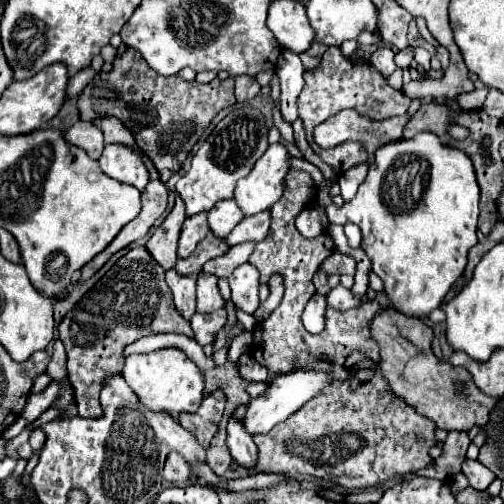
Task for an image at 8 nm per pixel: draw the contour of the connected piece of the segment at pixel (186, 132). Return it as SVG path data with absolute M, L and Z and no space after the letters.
M128 47L124 53L116 55L112 71L98 73L84 87L78 99L78 111L80 119L86 121L96 121L104 115L118 117L130 131L134 131L136 145L142 147L142 151L152 159L160 179L168 181L168 177L182 167L194 143L204 135L216 113L234 103L234 77L224 81L216 77L208 85L184 81L178 75L164 77L150 71L138 51Z

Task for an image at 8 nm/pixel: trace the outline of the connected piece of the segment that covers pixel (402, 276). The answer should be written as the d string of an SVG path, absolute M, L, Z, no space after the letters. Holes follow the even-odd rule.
M420 133L412 139L400 139L376 151L376 159L370 165L368 177L360 185L354 199L346 201L342 207L330 205L325 211L330 223L356 223L362 229L362 249L370 257L374 273L382 279L384 291L394 309L406 317L426 319L442 305L446 293L466 269L468 251L478 241L478 203L480 189L470 157L460 149L442 145L434 133ZM418 165L430 165L430 179L428 185L420 187L422 193L416 191L416 197L412 197L410 189L418 189Z

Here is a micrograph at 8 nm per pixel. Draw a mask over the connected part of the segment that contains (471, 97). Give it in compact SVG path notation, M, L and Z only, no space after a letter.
M486 87L484 89L474 89L474 91L466 93L466 95L458 95L456 101L458 101L458 105L462 109L482 109L482 103L486 99L486 93L488 93Z

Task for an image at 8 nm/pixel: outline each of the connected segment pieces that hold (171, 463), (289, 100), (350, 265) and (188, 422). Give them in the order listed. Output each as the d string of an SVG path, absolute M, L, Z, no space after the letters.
M170 453L166 463L164 463L164 471L162 477L170 483L186 483L190 477L190 465L186 465L186 461L182 459L182 455L178 453Z
M282 51L276 63L276 75L280 79L282 87L282 115L286 121L294 123L298 119L296 109L296 97L304 87L304 65L300 61L300 55L294 55L294 51Z
M334 251L330 257L326 257L326 261L320 267L328 277L330 275L354 275L354 259L350 259L348 255L340 255L340 251Z
M216 389L214 393L204 397L204 401L200 403L196 413L178 415L178 421L186 431L190 431L198 439L198 443L202 447L208 447L210 439L214 437L218 423L222 419L224 405L226 405L226 395L222 389Z

